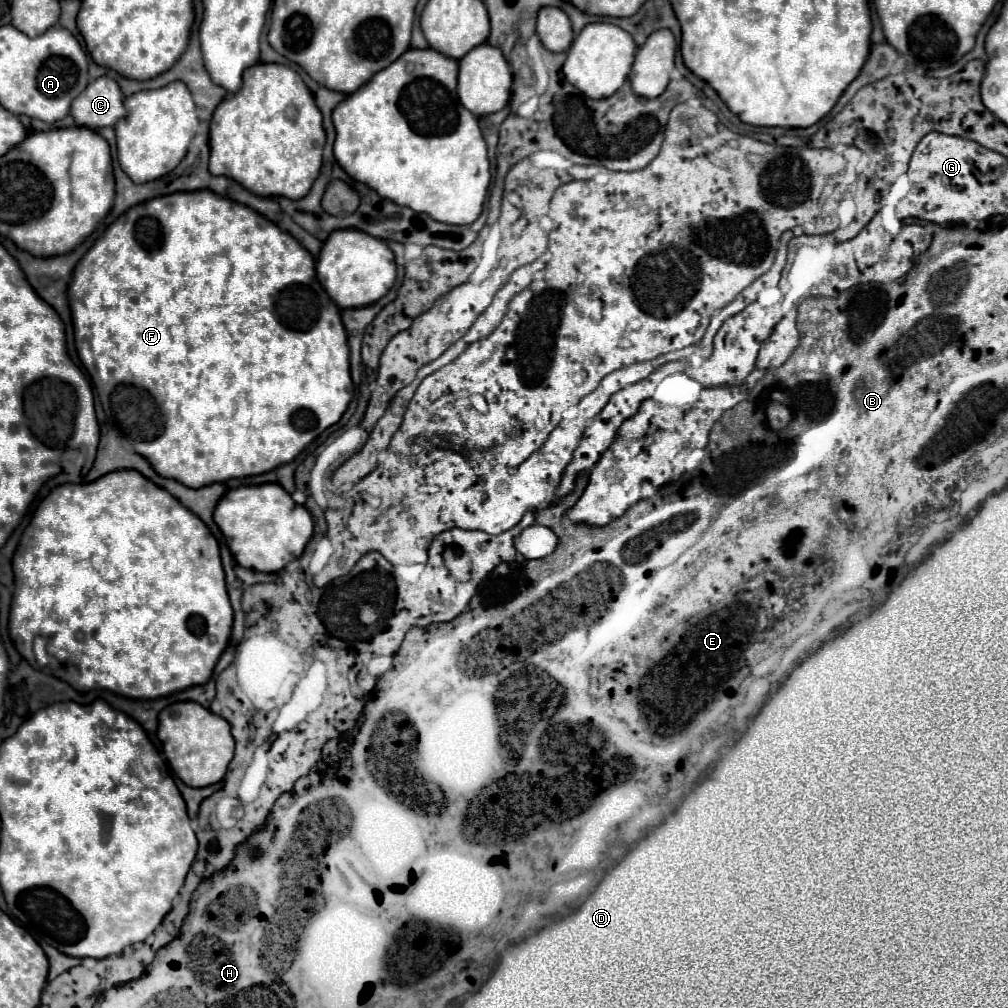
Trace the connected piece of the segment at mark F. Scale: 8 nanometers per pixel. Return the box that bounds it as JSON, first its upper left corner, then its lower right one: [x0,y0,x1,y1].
[69,191,353,489]

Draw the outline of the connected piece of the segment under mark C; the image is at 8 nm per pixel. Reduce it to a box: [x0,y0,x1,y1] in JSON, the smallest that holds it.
[71,77,127,129]

